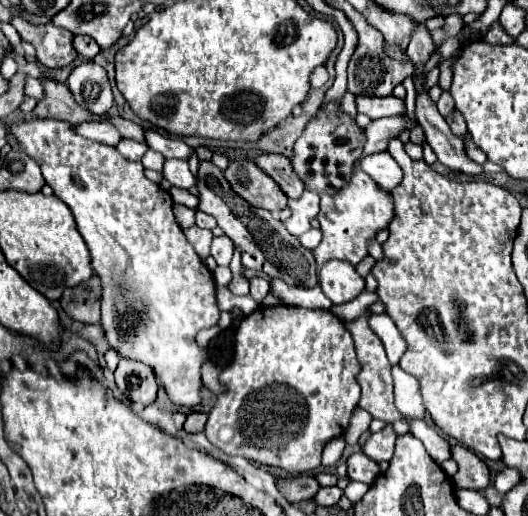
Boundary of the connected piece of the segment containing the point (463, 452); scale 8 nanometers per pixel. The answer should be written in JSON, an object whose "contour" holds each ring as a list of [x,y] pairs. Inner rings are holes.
{"contour":[[[452,445],[452,457],[458,463],[458,473],[452,477],[456,487],[474,489],[474,491],[488,487],[490,471],[486,469],[484,461],[480,461],[470,449],[462,445]],[[486,473],[488,473],[488,479],[486,479]]]}

